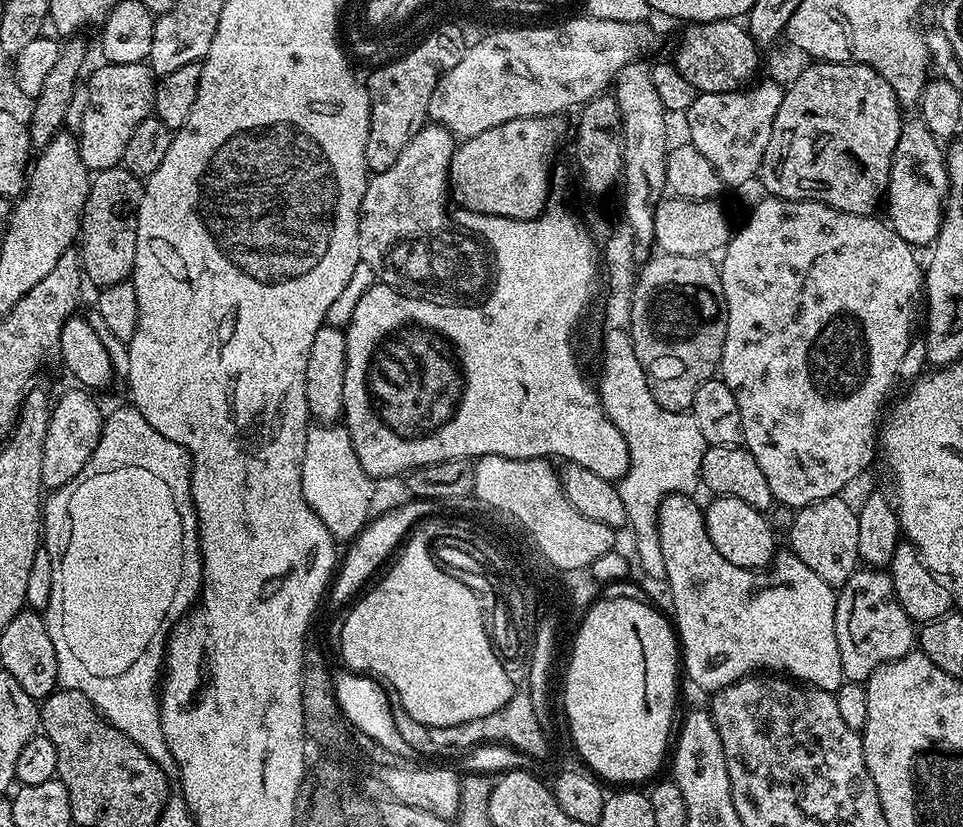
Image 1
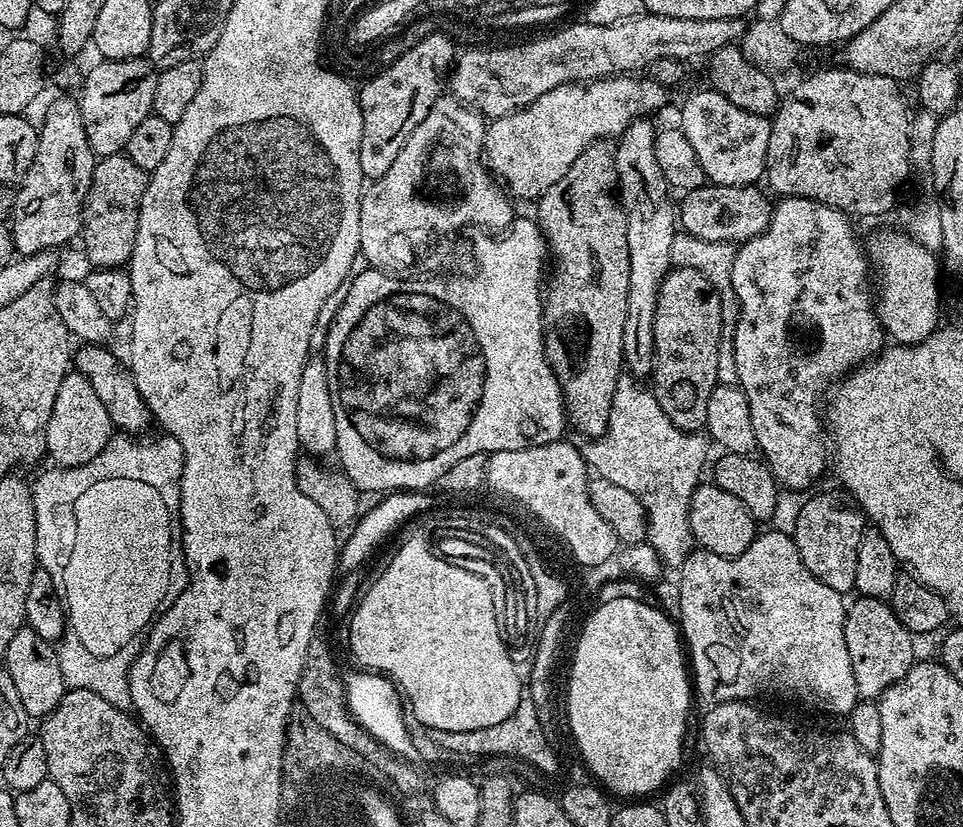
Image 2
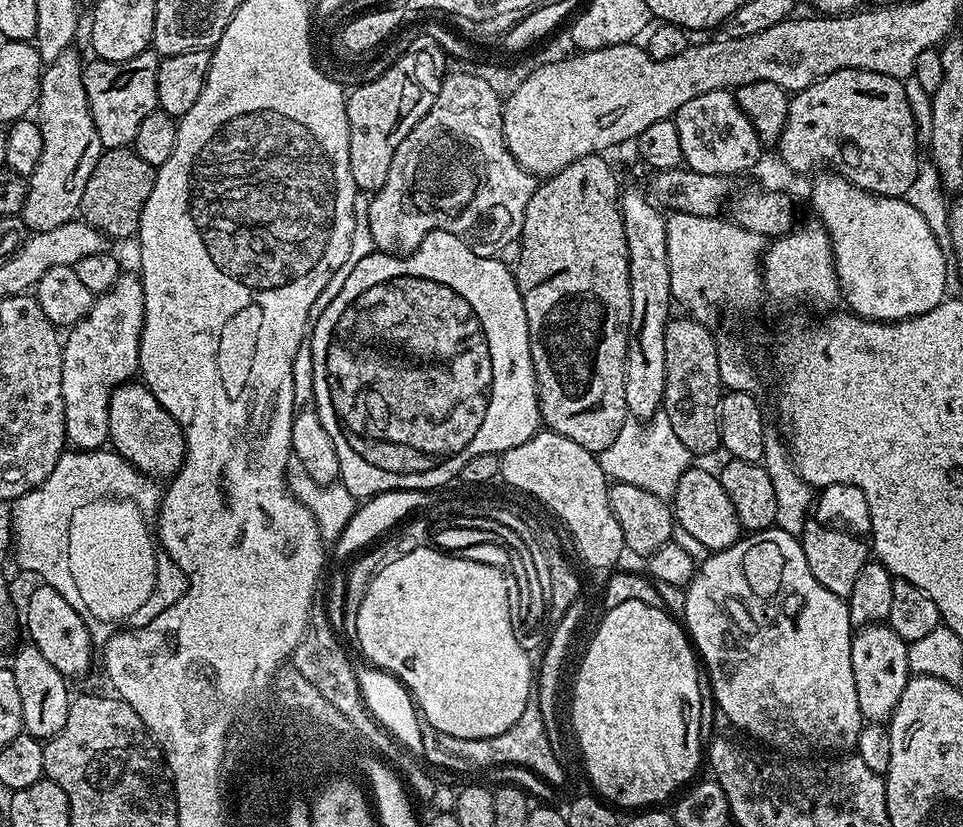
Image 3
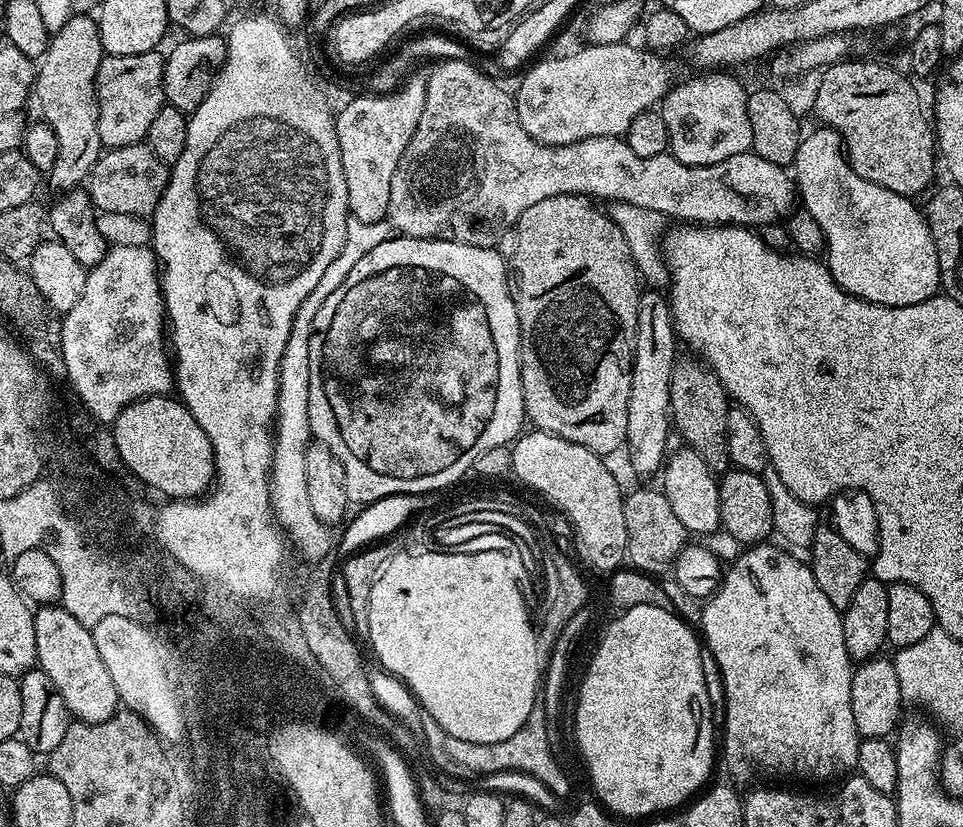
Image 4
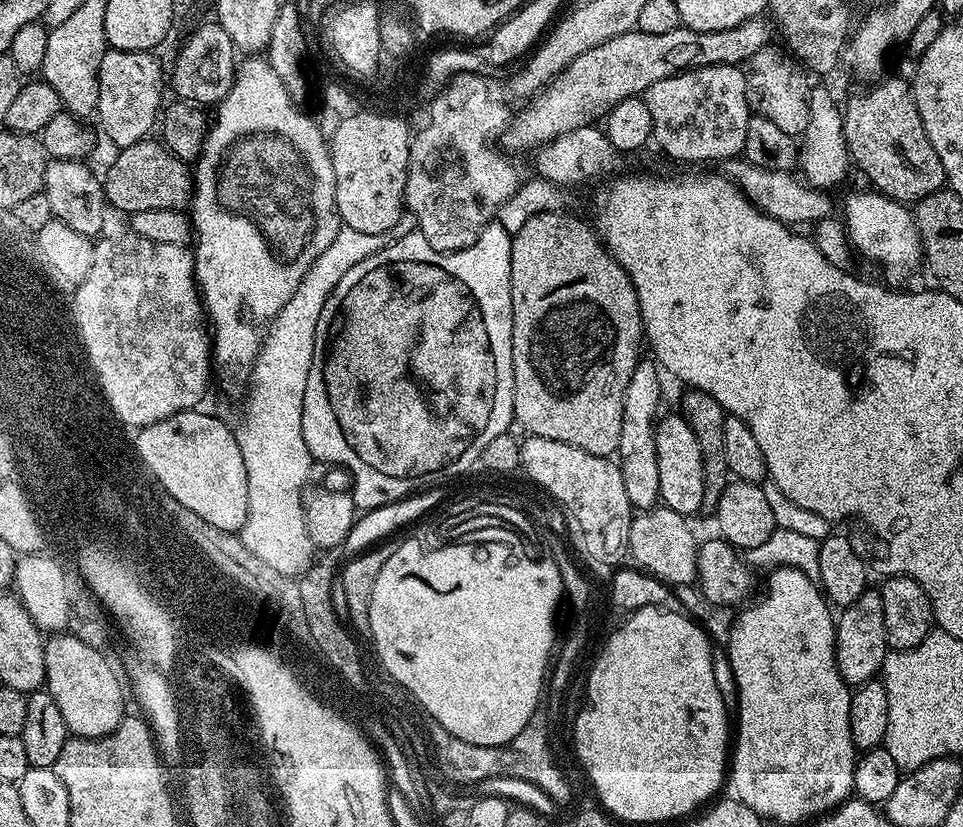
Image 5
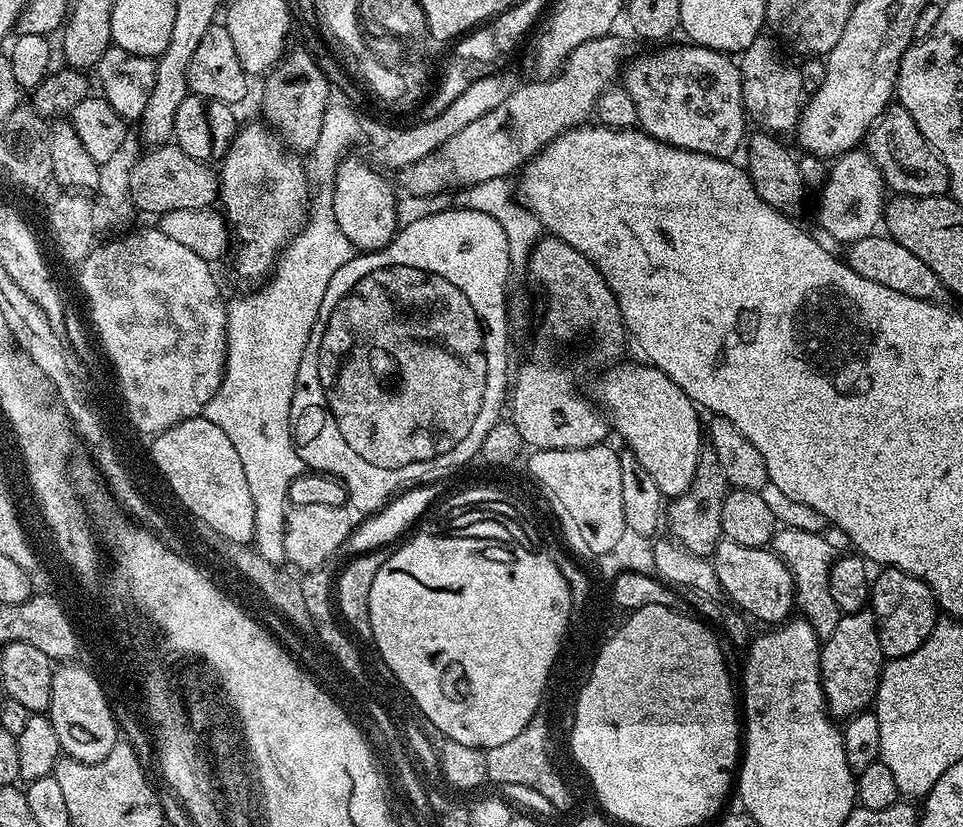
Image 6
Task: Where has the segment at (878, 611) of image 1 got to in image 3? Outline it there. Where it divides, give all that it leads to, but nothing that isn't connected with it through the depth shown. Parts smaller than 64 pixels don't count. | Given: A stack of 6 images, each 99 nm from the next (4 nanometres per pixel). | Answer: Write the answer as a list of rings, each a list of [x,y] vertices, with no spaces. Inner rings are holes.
[[[884,622],[857,627],[850,646],[850,666],[854,666],[854,690],[858,690],[858,710],[865,721],[887,721],[910,679],[906,641]]]

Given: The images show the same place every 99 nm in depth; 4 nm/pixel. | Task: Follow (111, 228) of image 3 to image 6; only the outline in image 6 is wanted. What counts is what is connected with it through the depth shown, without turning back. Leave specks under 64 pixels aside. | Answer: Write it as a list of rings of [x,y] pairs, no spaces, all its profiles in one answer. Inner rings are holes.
[[[176,143],[158,144],[149,147],[136,157],[133,169],[129,171],[128,199],[144,212],[163,214],[172,210],[211,208],[220,194],[220,177],[211,163],[190,158],[186,150]]]

